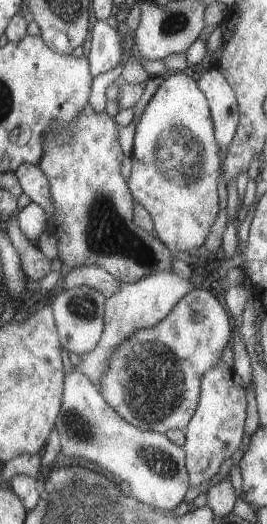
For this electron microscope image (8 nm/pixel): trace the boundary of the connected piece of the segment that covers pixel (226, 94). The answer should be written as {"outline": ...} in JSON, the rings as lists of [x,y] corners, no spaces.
{"outline":[[[210,67],[195,82],[206,96],[208,107],[210,107],[217,146],[220,151],[225,151],[239,118],[235,93],[220,71]]]}

